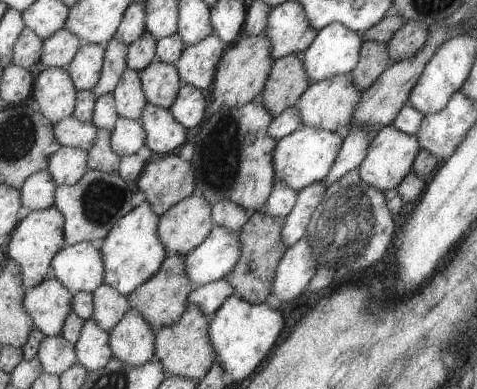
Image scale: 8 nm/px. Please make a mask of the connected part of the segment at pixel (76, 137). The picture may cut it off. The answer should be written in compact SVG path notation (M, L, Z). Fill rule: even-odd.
M71 116L54 124L54 131L62 146L81 148L88 152L98 139L99 128L94 123L84 123Z

